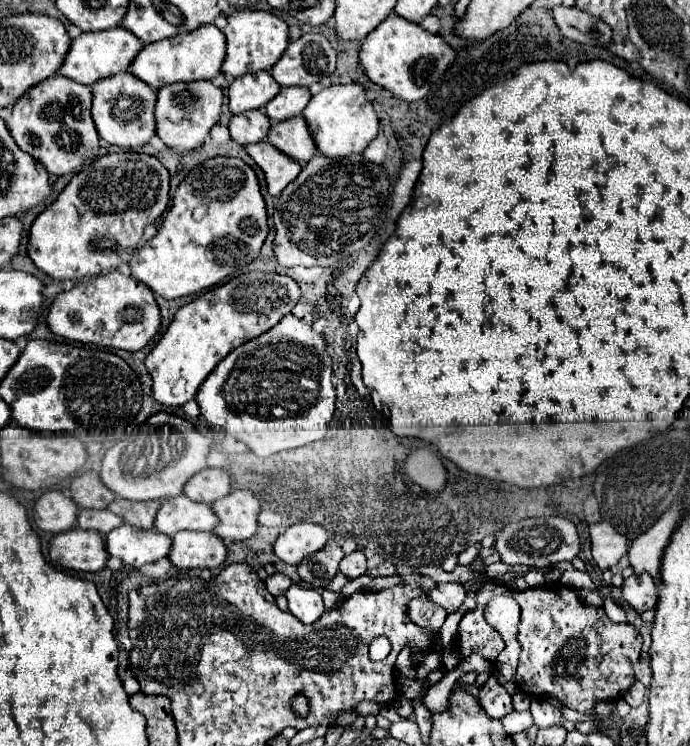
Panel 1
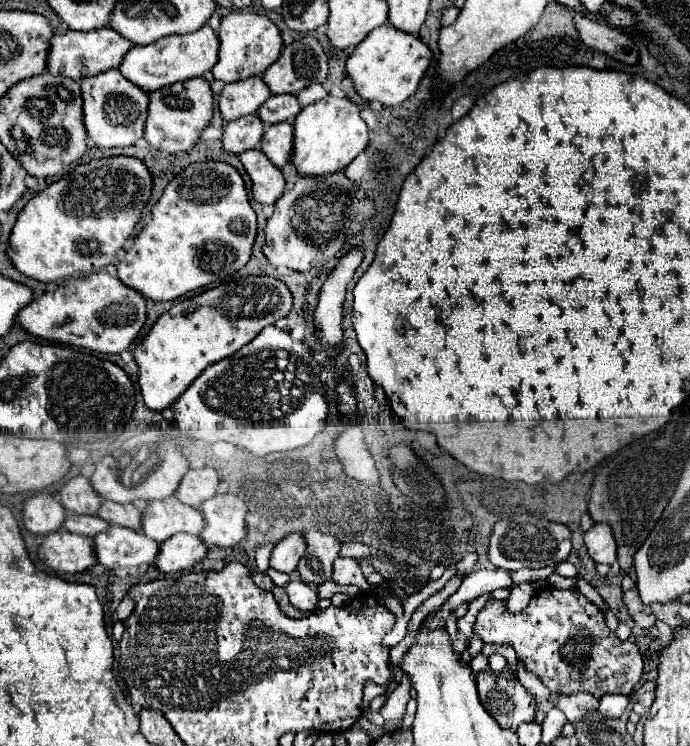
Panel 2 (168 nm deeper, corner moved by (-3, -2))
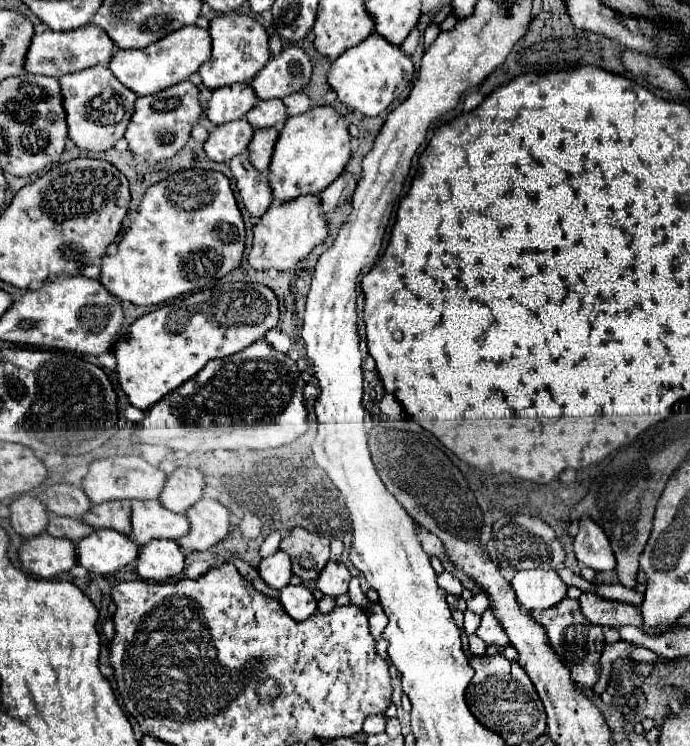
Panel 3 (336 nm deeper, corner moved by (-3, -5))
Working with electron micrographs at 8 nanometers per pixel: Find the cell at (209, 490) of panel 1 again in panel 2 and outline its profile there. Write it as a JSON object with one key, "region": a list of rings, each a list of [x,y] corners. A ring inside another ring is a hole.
{"region":[[[212,467],[192,469],[180,481],[176,497],[186,505],[198,507],[202,501],[206,501],[218,493],[218,485],[220,485],[220,477],[218,477],[216,469],[212,469]]]}

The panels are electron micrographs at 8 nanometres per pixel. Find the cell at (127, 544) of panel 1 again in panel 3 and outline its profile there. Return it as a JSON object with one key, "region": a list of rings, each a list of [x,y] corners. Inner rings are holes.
{"region":[[[94,530],[76,542],[76,562],[92,574],[112,574],[136,562],[138,546],[120,532]]]}

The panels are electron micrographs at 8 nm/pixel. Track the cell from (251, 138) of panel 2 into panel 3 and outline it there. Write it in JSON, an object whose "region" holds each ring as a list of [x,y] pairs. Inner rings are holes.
{"region":[[[246,118],[214,126],[208,140],[204,142],[204,152],[214,162],[228,162],[238,154],[244,154],[248,142],[252,140],[254,128]]]}

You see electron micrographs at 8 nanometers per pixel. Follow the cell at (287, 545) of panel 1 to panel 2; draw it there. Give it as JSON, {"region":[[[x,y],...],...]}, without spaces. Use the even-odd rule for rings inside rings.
{"region":[[[292,533],[284,537],[278,545],[274,545],[274,551],[270,555],[270,567],[282,573],[292,573],[304,551],[306,551],[304,537],[300,533]]]}

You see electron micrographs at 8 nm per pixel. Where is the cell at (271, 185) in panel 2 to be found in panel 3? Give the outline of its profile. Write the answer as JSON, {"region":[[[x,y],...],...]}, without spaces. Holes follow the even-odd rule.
{"region":[[[240,154],[230,160],[230,170],[236,178],[236,188],[242,198],[246,212],[252,218],[260,218],[268,206],[272,204],[272,196],[268,194],[268,180],[248,162],[248,154]]]}

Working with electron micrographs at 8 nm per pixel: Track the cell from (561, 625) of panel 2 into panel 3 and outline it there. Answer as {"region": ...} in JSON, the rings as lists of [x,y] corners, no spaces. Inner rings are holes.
{"region":[[[568,596],[558,606],[552,606],[548,610],[534,610],[532,616],[546,628],[550,644],[560,660],[570,668],[572,680],[582,688],[592,688],[600,678],[600,654],[604,648],[602,628],[586,622],[586,618],[580,614],[578,600],[572,600]]]}

